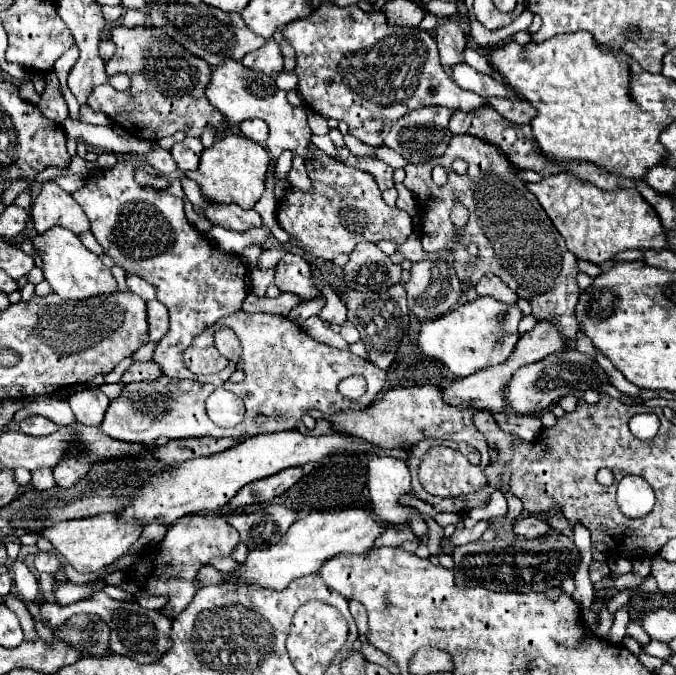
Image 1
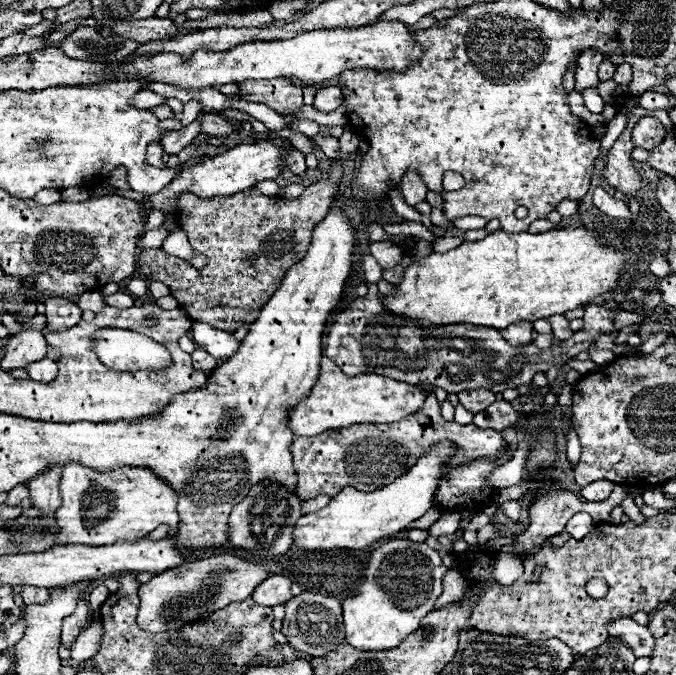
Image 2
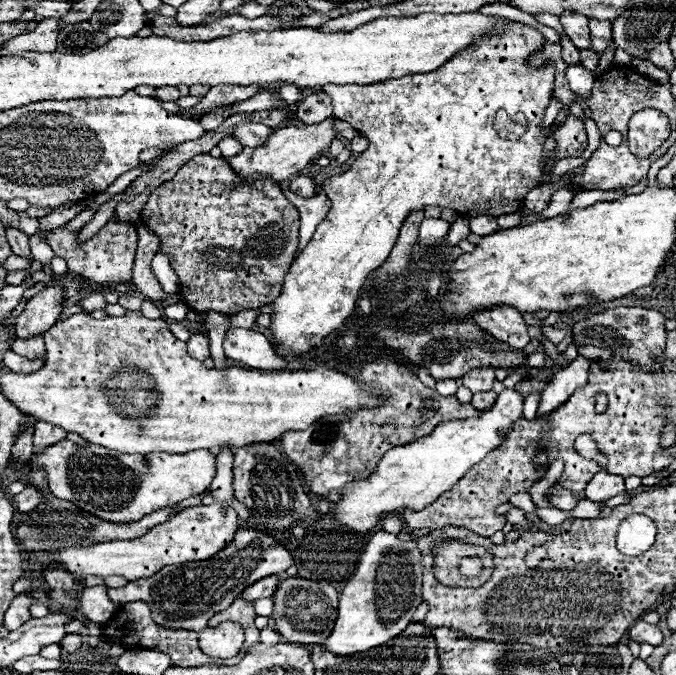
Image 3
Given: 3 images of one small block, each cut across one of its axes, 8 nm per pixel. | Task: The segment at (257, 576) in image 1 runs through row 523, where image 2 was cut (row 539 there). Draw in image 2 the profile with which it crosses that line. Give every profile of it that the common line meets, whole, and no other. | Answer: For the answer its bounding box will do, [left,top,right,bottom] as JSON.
[294,440,456,550]

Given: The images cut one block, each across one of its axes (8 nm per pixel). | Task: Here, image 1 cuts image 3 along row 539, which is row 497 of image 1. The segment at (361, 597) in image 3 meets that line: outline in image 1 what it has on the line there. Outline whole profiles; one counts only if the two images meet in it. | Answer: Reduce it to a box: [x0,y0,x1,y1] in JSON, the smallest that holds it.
[368,456,410,524]

